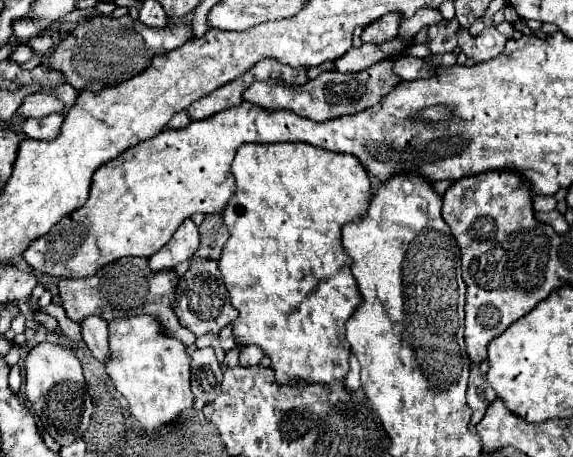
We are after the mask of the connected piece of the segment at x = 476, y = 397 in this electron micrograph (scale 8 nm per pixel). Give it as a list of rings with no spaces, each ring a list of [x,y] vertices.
[[[469,383],[467,389],[467,403],[473,411],[473,419],[471,419],[471,429],[481,421],[485,409],[489,403],[493,403],[491,399],[497,399],[495,391],[491,389],[489,383]]]

